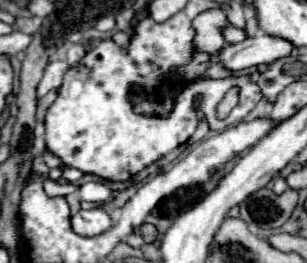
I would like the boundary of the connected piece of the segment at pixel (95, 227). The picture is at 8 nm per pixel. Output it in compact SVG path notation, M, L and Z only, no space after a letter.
M90 209L90 211L80 211L76 215L72 215L72 229L78 235L84 237L94 237L104 233L106 229L110 229L110 215L104 209Z

